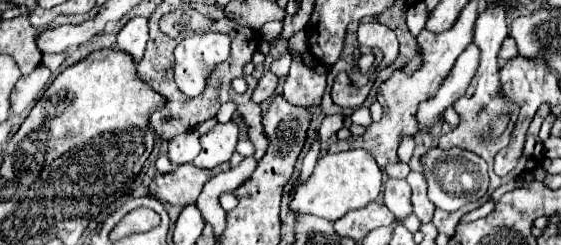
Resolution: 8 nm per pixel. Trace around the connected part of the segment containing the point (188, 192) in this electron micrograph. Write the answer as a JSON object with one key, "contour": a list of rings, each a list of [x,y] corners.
{"contour":[[[229,161],[215,167],[215,169],[199,169],[191,163],[179,165],[171,173],[155,173],[149,195],[157,197],[163,203],[184,206],[195,203],[203,189],[203,185],[219,171],[227,171],[231,165]]]}

